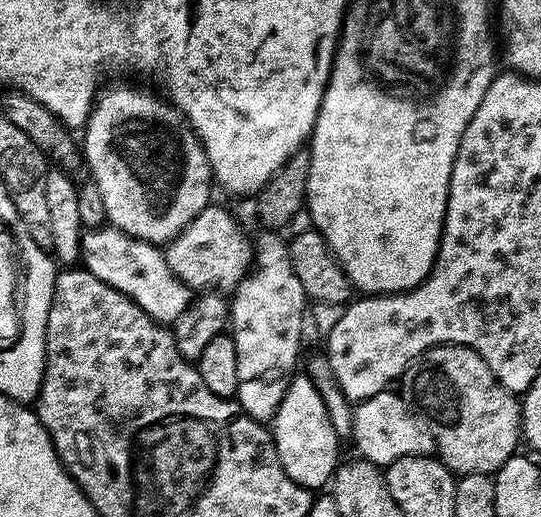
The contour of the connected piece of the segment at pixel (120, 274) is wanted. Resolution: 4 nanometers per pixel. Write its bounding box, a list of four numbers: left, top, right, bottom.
[80,226,194,326]

